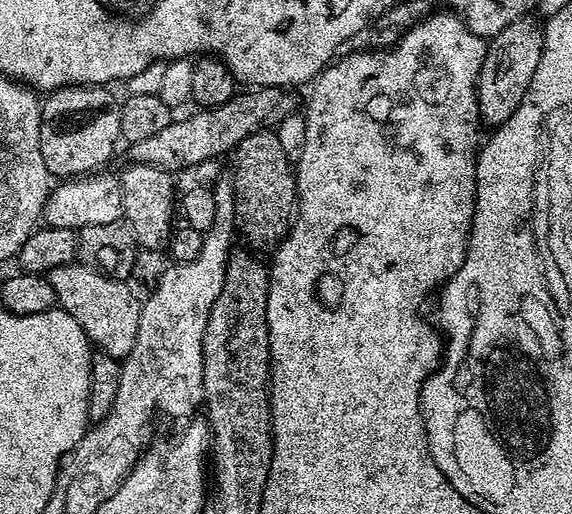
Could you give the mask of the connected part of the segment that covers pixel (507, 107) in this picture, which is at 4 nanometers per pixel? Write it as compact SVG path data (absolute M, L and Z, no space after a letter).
M535 16L513 20L513 24L501 28L501 32L487 42L485 60L479 69L479 81L475 84L479 121L484 127L494 128L505 124L505 120L517 112L517 104L521 104L525 92L529 92L529 80L533 80L542 51L543 26Z

